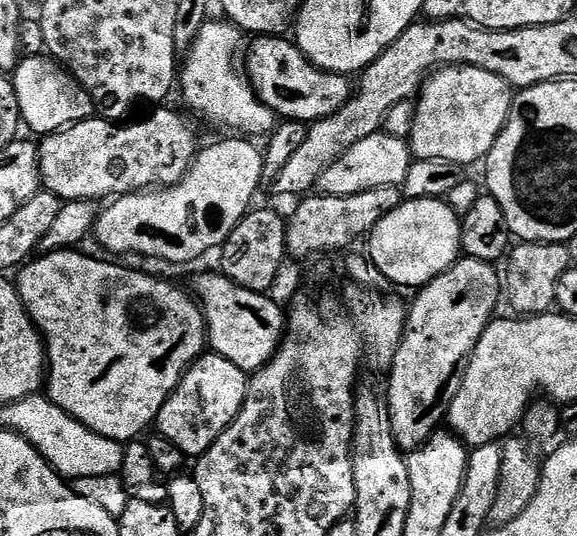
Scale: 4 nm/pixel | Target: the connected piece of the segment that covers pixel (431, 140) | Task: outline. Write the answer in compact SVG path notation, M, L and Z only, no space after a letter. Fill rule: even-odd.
M446 67L432 72L418 91L412 112L410 150L416 159L479 164L502 133L514 98L508 82L486 69Z

